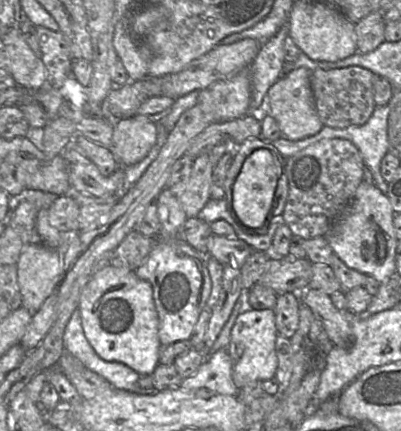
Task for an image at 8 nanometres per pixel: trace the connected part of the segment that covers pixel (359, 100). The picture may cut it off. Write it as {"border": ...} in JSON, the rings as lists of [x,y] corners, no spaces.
{"border":[[[360,66],[318,68],[310,72],[310,86],[323,126],[342,129],[365,124],[376,107],[373,87],[376,77],[372,71]]]}

